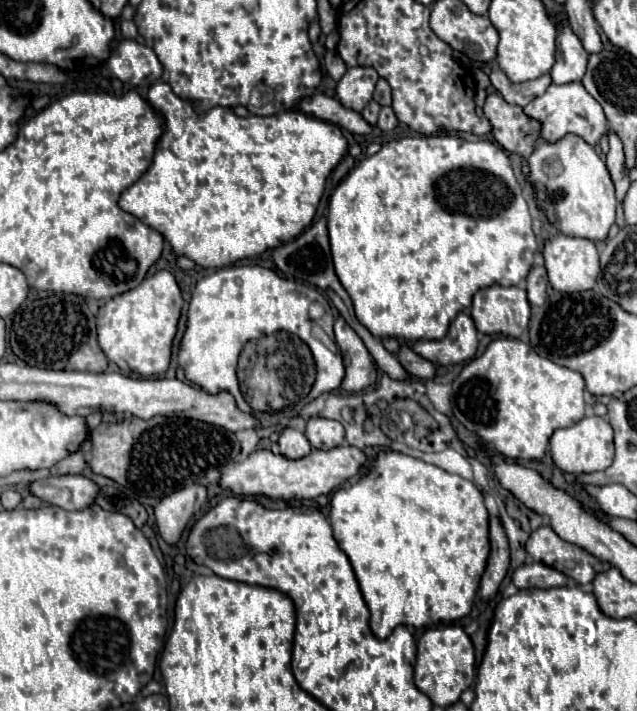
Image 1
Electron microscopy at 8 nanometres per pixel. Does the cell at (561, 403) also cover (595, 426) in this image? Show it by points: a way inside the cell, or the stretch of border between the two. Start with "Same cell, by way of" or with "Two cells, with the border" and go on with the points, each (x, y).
Two cells, with the border (549, 451), (549, 441), (553, 431), (574, 425), (577, 421), (581, 421), (583, 417), (586, 417), (588, 412)

